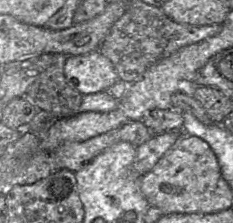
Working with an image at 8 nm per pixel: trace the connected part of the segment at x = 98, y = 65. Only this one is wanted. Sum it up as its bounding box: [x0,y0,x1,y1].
[64,51,119,95]

